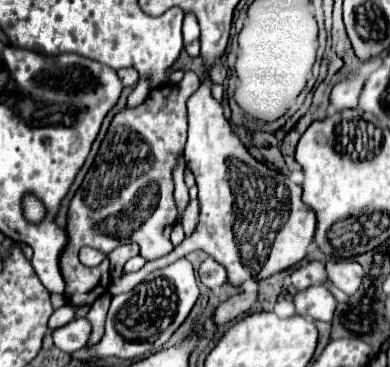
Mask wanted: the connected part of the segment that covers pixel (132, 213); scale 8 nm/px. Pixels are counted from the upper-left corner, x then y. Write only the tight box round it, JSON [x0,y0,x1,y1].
[59,70,199,318]

